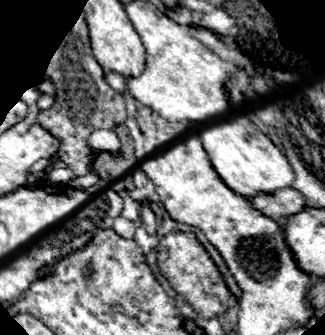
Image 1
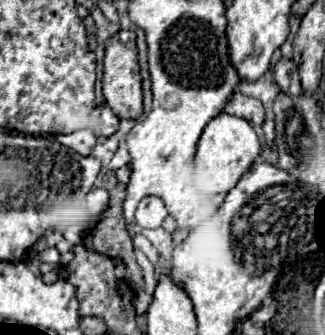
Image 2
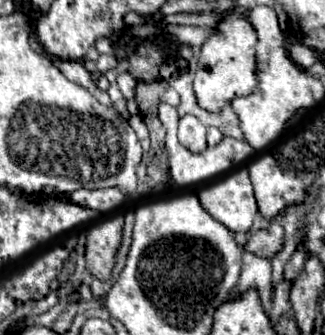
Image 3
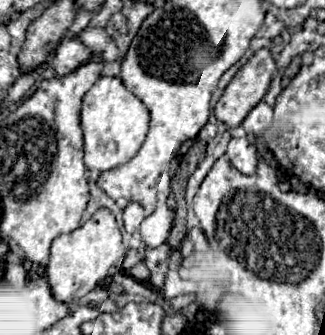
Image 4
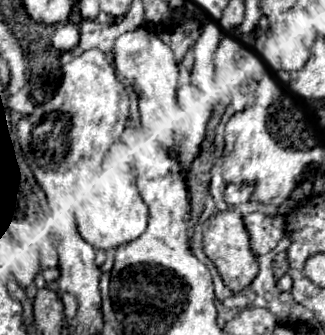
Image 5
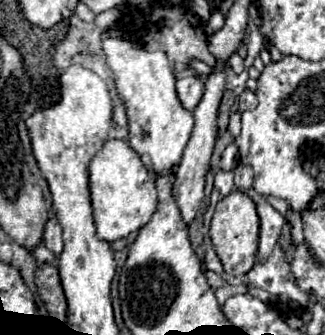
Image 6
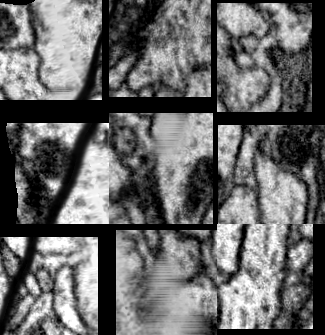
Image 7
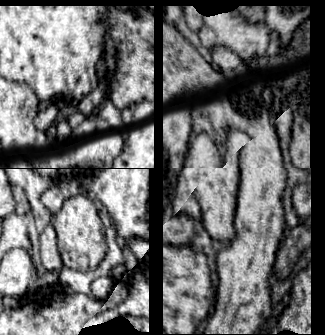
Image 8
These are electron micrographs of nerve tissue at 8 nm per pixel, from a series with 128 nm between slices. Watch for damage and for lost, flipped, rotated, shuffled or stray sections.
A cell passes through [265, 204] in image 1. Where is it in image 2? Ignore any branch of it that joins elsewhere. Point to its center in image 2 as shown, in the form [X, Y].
[241, 104]

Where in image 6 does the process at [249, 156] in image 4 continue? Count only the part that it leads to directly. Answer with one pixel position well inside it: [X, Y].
[242, 178]

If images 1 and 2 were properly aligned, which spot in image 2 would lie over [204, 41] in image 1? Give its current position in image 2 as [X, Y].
[249, 309]

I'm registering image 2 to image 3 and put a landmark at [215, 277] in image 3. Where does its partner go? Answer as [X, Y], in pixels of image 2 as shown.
[230, 62]

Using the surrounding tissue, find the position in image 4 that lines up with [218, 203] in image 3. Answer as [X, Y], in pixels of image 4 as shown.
[122, 106]

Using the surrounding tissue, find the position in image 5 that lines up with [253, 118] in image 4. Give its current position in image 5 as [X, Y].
[247, 224]

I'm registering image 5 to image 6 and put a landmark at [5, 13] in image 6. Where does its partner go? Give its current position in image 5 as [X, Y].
[16, 11]

